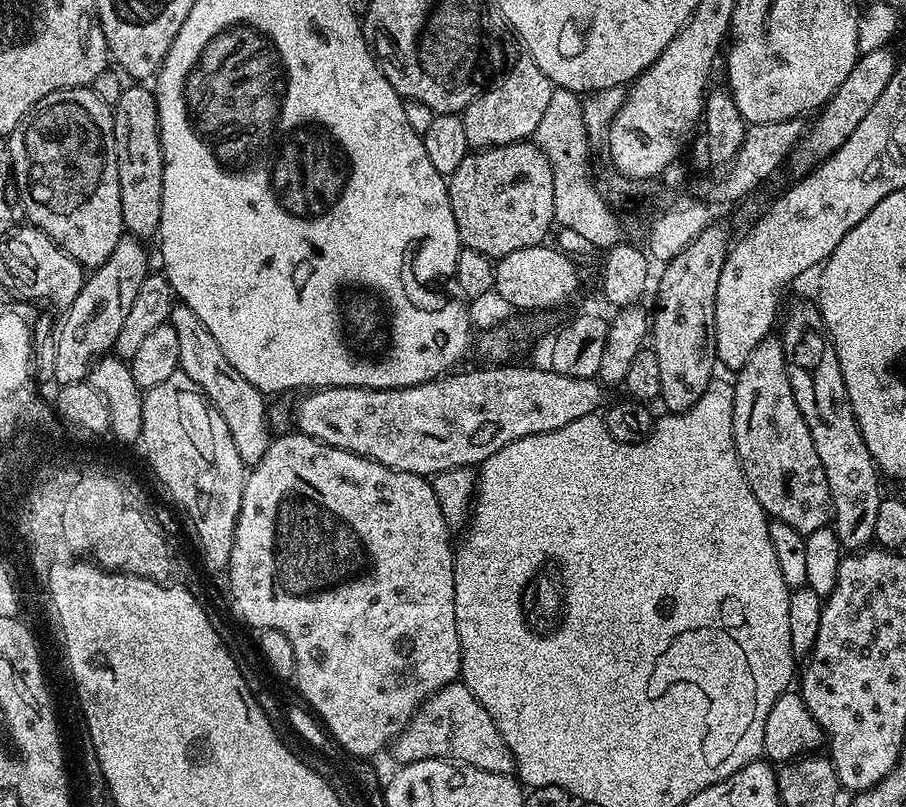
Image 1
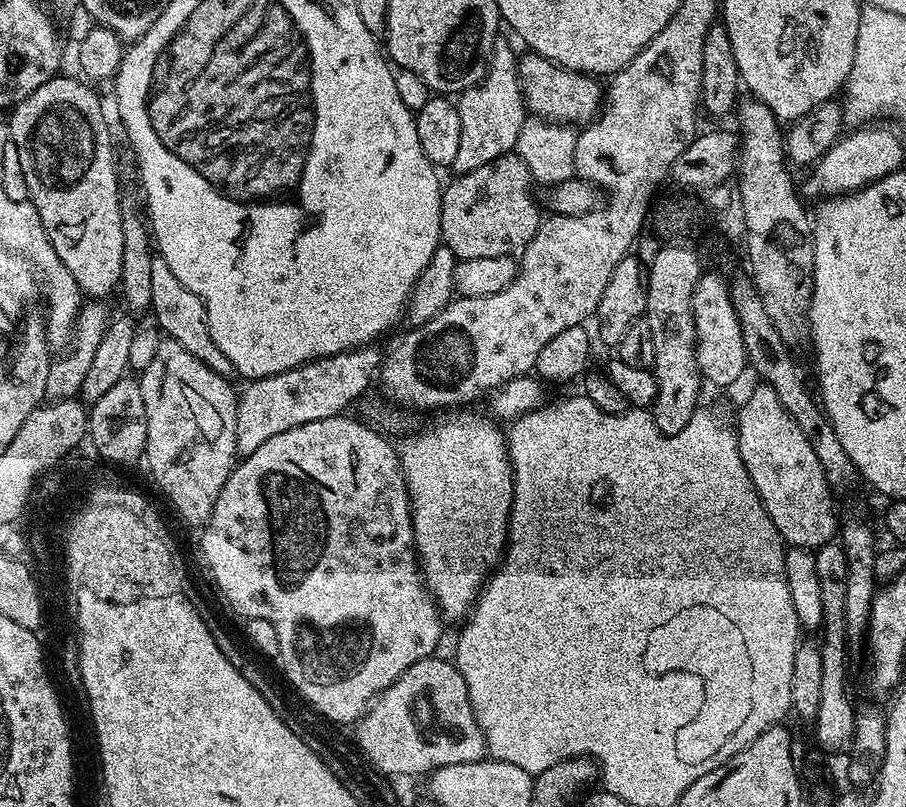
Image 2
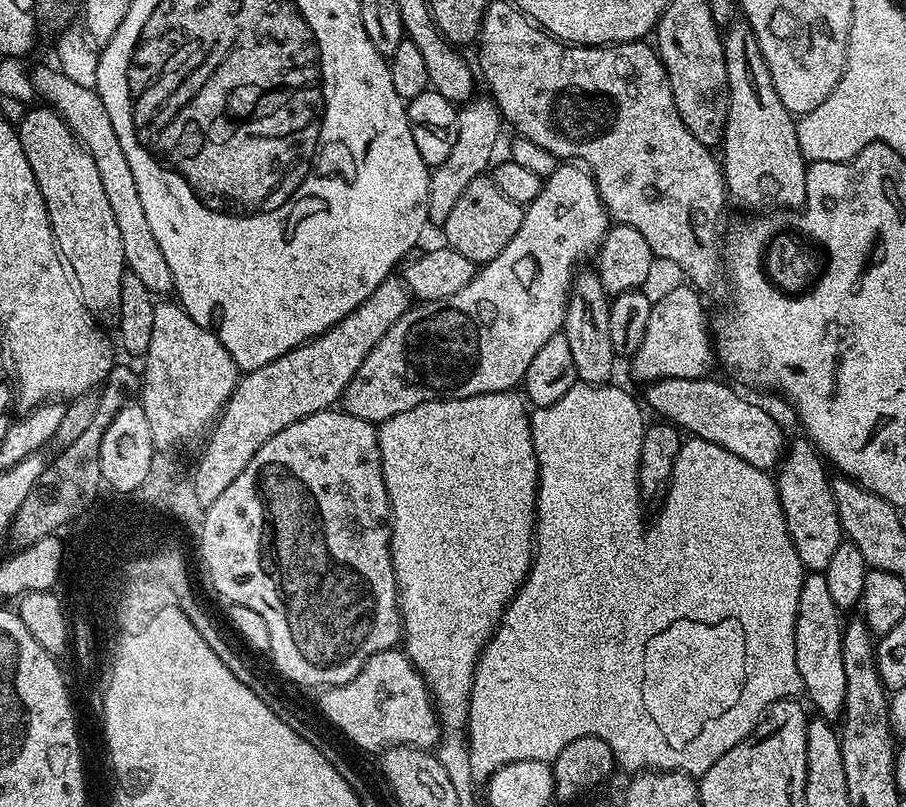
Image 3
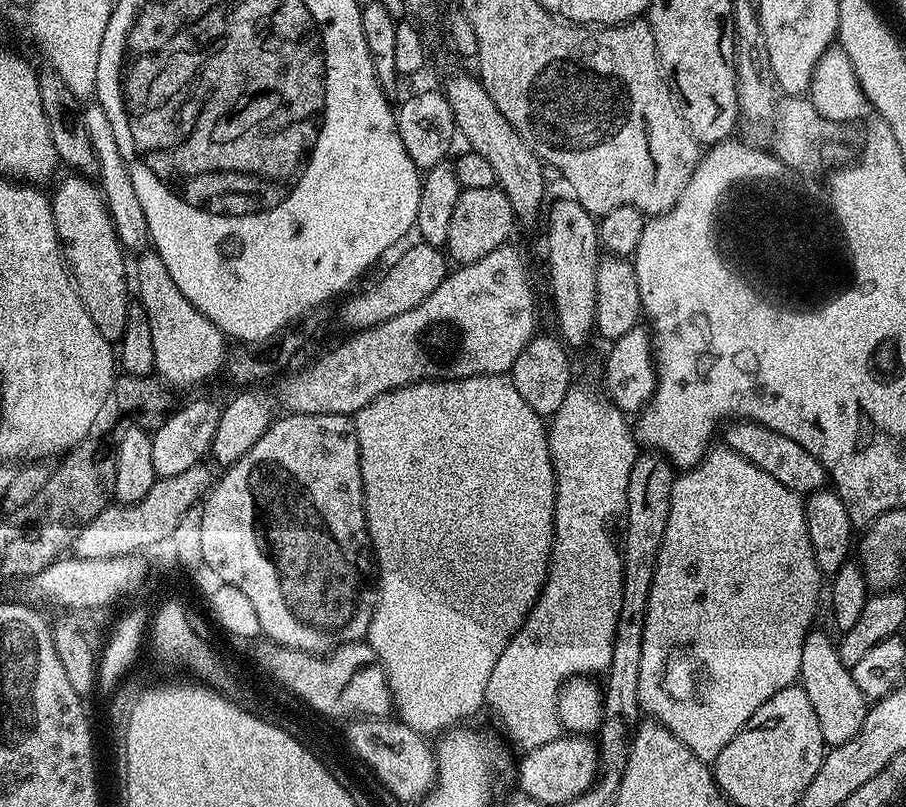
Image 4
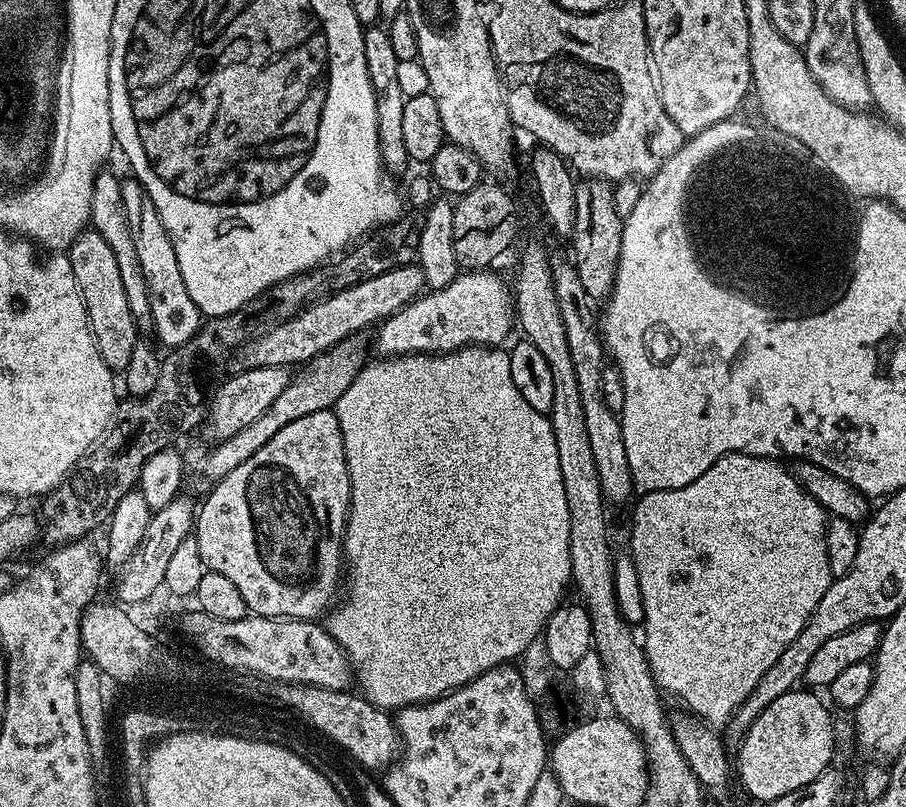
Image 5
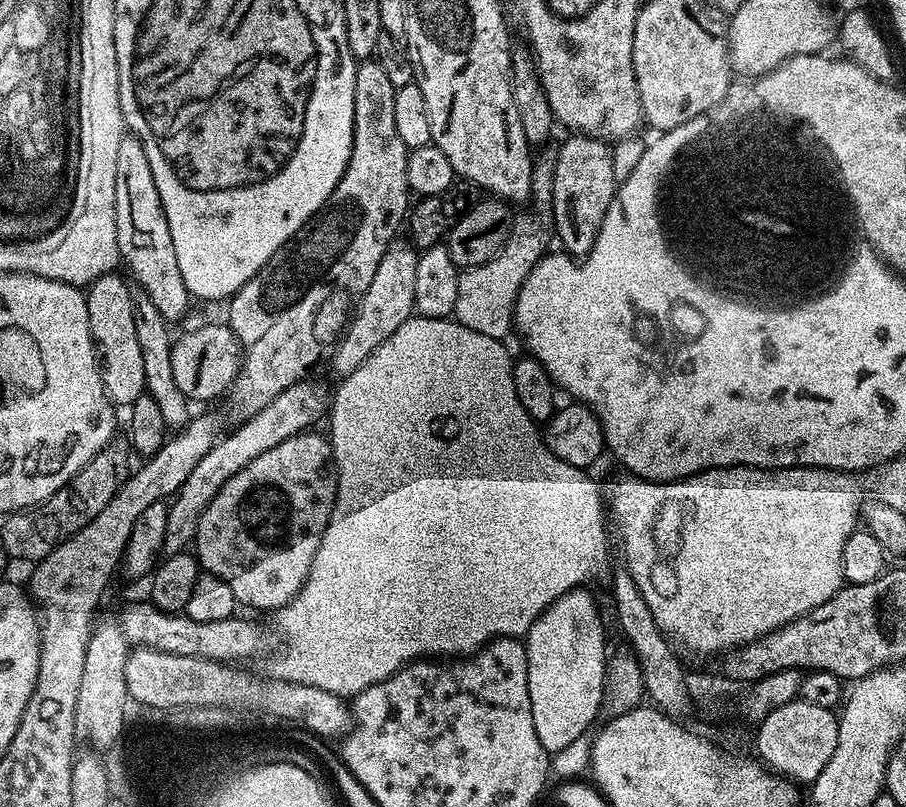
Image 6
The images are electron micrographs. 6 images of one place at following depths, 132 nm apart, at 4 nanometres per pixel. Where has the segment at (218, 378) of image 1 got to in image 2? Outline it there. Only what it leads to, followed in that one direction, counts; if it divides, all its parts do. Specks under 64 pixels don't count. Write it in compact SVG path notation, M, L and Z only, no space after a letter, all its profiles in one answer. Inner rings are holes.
M159 254L153 255L150 262L150 283L150 298L152 299L150 312L151 315L156 315L155 327L167 339L174 340L186 350L190 350L190 354L194 354L194 358L198 358L203 364L210 366L210 370L214 370L222 377L231 377L234 369L230 358L226 358L226 354L222 354L222 350L218 350L218 346L214 346L214 338L210 338L210 326L202 298L198 298L198 294L194 294L190 290L186 290L186 286L182 286L180 279L175 276L174 270L170 270L170 266L166 266L164 257Z

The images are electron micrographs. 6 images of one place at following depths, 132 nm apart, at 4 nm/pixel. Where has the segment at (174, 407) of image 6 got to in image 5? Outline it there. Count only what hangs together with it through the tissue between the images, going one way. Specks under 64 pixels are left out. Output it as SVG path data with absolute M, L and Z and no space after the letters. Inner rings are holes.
M100 170L92 182L90 194L90 228L102 234L104 241L110 245L114 259L118 262L118 271L122 277L122 286L126 289L126 302L130 306L130 314L136 320L136 327L141 333L153 331L150 314L150 298L146 290L146 278L142 278L142 266L138 263L138 250L134 246L134 237L130 235L130 222L126 222L126 205L122 202L120 180L112 172Z

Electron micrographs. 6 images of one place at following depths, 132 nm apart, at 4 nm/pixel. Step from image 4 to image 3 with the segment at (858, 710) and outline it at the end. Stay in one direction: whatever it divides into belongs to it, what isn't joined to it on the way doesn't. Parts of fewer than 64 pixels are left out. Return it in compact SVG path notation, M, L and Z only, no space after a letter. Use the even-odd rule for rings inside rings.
M808 572L802 582L802 594L798 594L798 614L794 626L794 658L798 658L798 674L802 674L804 683L803 695L808 696L807 703L817 708L823 719L832 722L843 713L846 702L846 670L842 667L842 609L834 604L829 593L829 583L824 573Z

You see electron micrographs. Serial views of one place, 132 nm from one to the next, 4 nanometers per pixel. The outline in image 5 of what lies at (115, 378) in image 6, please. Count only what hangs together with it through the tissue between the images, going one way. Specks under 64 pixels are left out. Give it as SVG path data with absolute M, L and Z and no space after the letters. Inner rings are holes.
M85 230L77 236L72 247L67 249L66 255L74 270L74 278L88 315L88 325L92 327L92 337L96 339L98 354L102 354L102 362L106 362L113 373L123 373L138 342L138 329L126 302L126 289L122 286L114 253L102 234Z

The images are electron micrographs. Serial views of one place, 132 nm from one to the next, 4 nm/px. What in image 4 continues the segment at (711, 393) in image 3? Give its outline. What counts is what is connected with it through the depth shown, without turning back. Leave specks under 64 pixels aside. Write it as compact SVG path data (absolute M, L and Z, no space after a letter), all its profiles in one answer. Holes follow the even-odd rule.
M733 419L723 432L723 443L727 447L742 454L746 462L754 462L758 470L766 470L766 474L772 475L777 482L782 482L782 486L801 494L819 492L825 487L826 473L824 467L818 462L818 458L814 458L810 450L802 450L802 446L786 438L786 434L778 434L778 430L770 430L753 420L737 419Z

